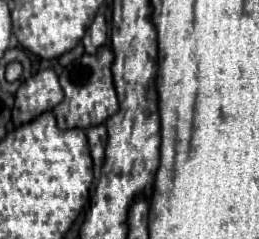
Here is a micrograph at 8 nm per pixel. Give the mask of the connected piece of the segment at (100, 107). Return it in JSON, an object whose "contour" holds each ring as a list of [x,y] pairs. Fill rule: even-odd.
{"contour":[[[101,47],[95,55],[83,55],[75,63],[63,69],[59,81],[65,91],[65,99],[55,107],[57,125],[61,129],[89,129],[91,125],[101,125],[107,121],[107,117],[115,115],[119,111],[113,77],[111,77],[111,61],[113,51],[109,47]]]}

